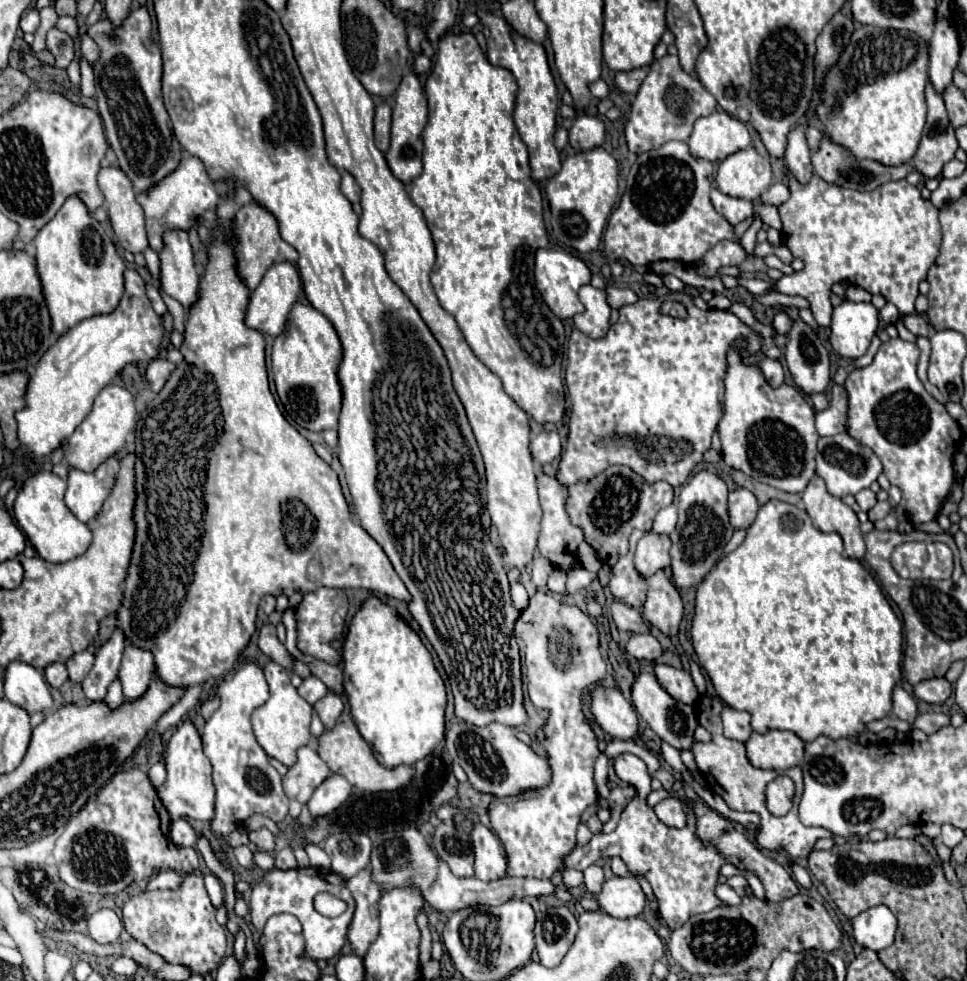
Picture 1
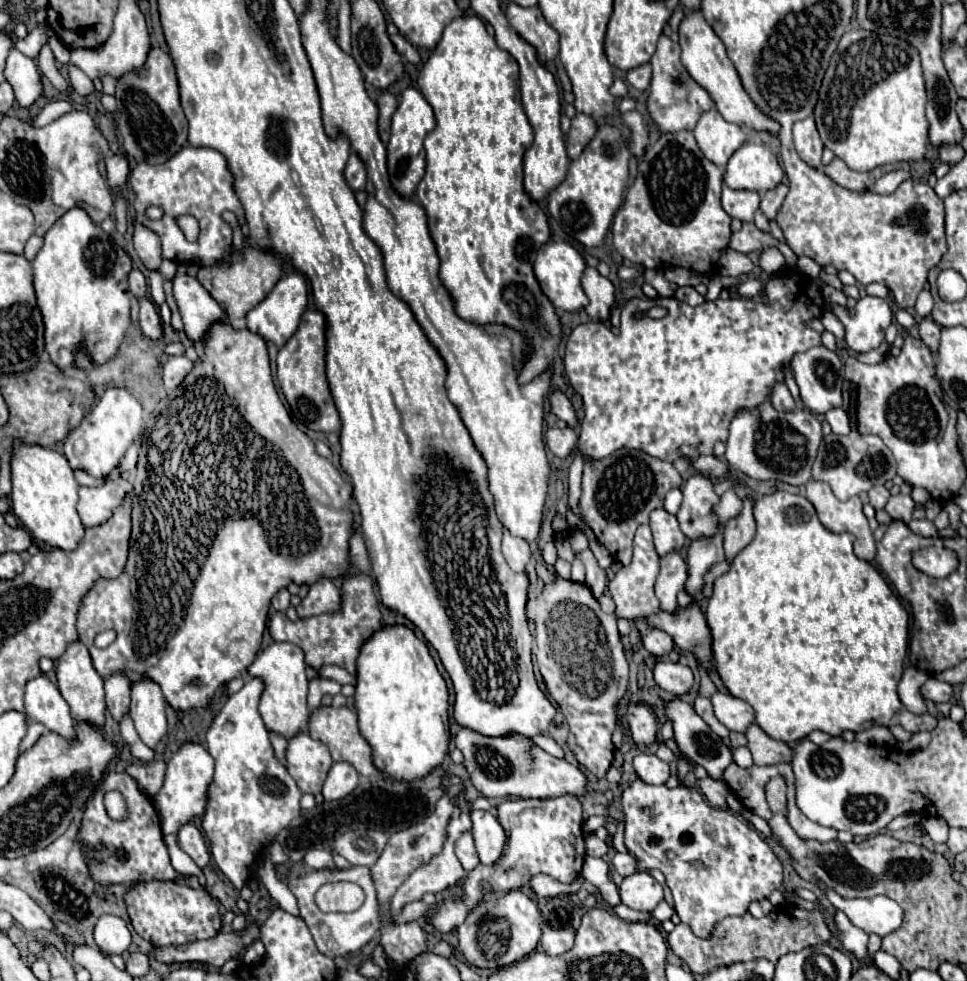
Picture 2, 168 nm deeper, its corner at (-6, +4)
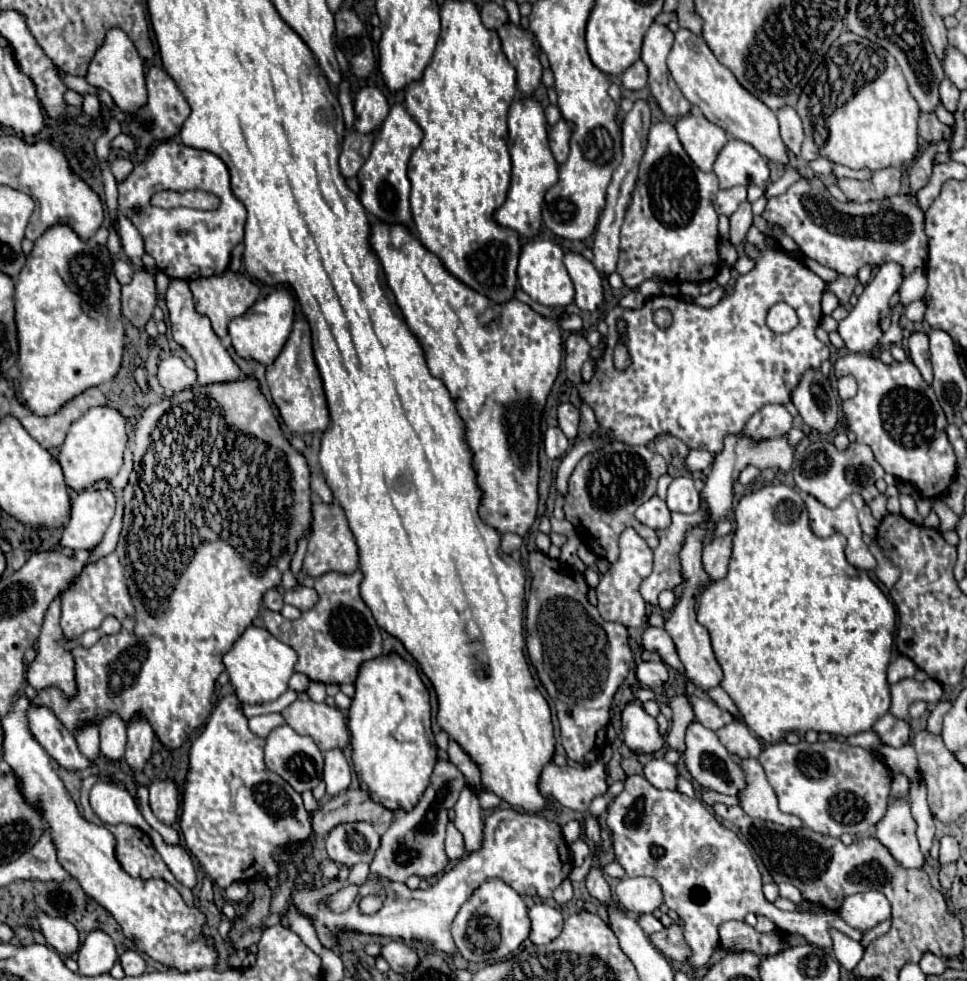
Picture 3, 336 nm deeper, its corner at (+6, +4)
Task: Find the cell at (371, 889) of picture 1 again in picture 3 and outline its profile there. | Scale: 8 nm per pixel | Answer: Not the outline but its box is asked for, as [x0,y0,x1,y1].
[369,760,465,882]

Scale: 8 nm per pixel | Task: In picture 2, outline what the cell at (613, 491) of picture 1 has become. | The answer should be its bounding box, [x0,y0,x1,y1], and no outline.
[579,450,681,566]

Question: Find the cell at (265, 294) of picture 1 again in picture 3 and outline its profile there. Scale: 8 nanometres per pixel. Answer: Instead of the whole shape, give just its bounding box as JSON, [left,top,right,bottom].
[229,288,295,366]

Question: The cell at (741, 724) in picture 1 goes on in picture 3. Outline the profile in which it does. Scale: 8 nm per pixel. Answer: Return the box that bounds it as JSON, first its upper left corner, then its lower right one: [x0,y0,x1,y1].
[689,696,735,730]

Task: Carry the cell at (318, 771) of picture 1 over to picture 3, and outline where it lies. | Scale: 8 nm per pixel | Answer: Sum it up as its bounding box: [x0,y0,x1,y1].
[265,726,323,792]

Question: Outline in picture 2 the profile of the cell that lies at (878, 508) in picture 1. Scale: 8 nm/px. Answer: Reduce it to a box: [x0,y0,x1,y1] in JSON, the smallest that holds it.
[885,494,925,522]

